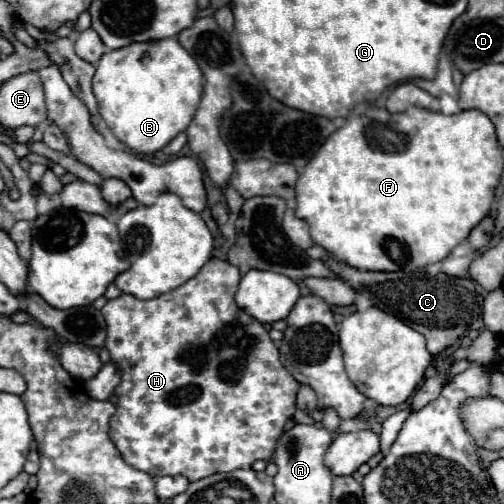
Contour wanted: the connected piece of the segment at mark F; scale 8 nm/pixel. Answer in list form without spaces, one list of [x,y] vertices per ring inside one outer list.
[[[411,107],[405,113],[387,113],[385,109],[367,109],[365,113],[355,113],[347,119],[347,123],[337,129],[321,147],[321,151],[307,163],[305,171],[297,179],[295,192],[297,199],[297,217],[305,219],[311,227],[311,237],[317,245],[321,245],[325,251],[335,255],[337,259],[345,261],[347,265],[361,269],[361,271],[415,271],[421,267],[427,267],[431,263],[437,263],[445,259],[453,247],[457,247],[461,241],[465,241],[475,225],[481,223],[483,217],[489,215],[491,203],[495,197],[495,187],[499,185],[499,177],[503,171],[503,155],[501,147],[495,135],[495,127],[491,119],[477,111],[461,111],[455,115],[443,115],[435,111],[427,111],[421,107]]]

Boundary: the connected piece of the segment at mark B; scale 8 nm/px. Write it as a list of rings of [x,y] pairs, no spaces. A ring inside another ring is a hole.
[[[155,39],[153,43],[131,43],[129,47],[121,47],[105,53],[93,77],[93,93],[99,103],[99,115],[105,125],[125,143],[127,149],[135,153],[155,153],[163,149],[173,137],[187,129],[191,123],[197,105],[203,93],[203,75],[197,67],[195,59],[173,39]]]

